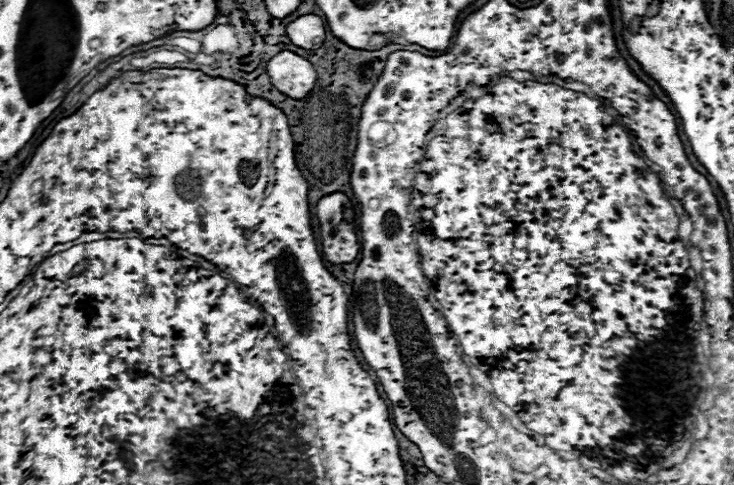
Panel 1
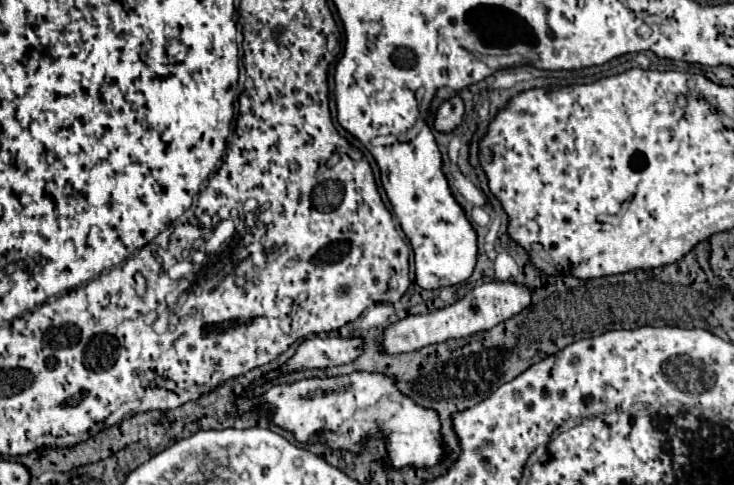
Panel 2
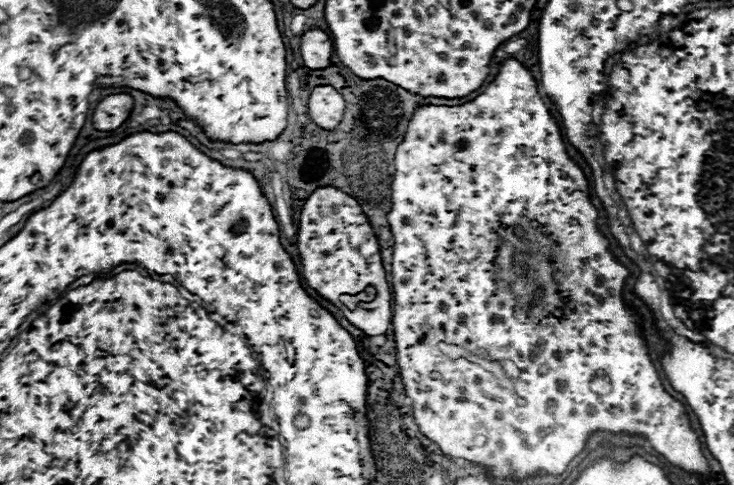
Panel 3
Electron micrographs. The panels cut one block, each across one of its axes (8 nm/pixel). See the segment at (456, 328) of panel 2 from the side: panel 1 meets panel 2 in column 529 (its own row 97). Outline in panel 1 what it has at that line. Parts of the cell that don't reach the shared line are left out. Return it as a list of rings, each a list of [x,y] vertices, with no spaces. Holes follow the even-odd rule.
[[[280,52],[268,62],[268,76],[276,90],[288,98],[302,100],[306,98],[316,84],[314,66],[294,52]]]

